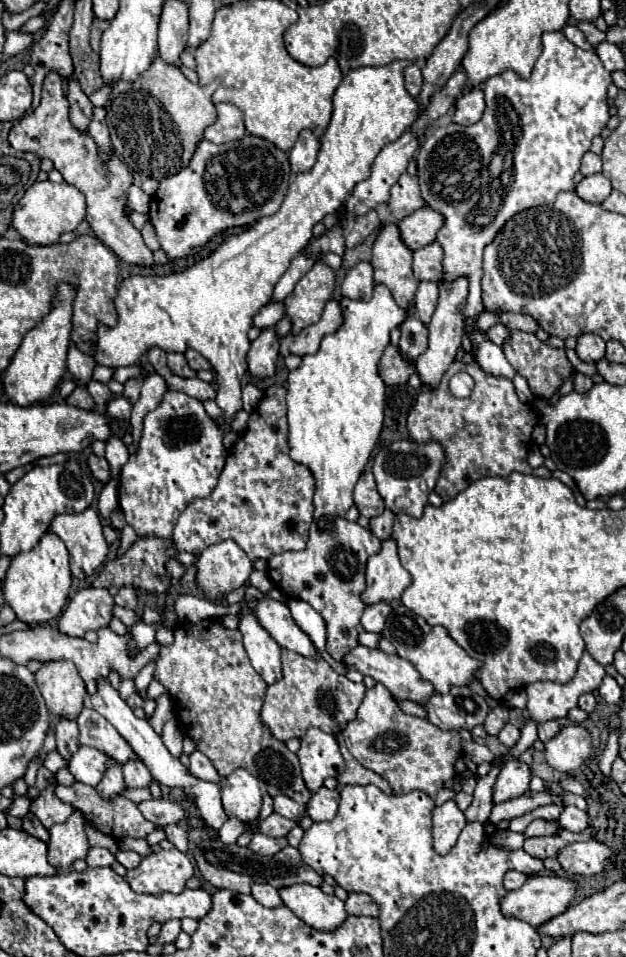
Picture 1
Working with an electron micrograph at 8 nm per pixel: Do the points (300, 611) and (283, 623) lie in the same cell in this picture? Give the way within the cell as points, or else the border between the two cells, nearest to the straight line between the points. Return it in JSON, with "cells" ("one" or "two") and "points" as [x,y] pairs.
{"cells":"two","points":[[286,603],[295,624],[309,636],[317,651]]}

